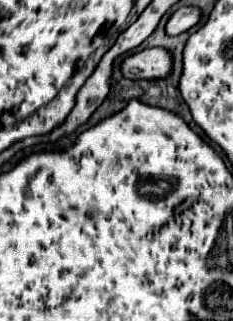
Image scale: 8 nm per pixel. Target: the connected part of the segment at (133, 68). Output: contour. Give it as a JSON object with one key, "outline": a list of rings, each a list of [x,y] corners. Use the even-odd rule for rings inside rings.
{"outline":[[[154,47],[154,49],[144,49],[134,55],[130,55],[122,63],[122,73],[128,79],[164,79],[172,75],[172,65],[174,57],[168,49],[164,47]]]}

